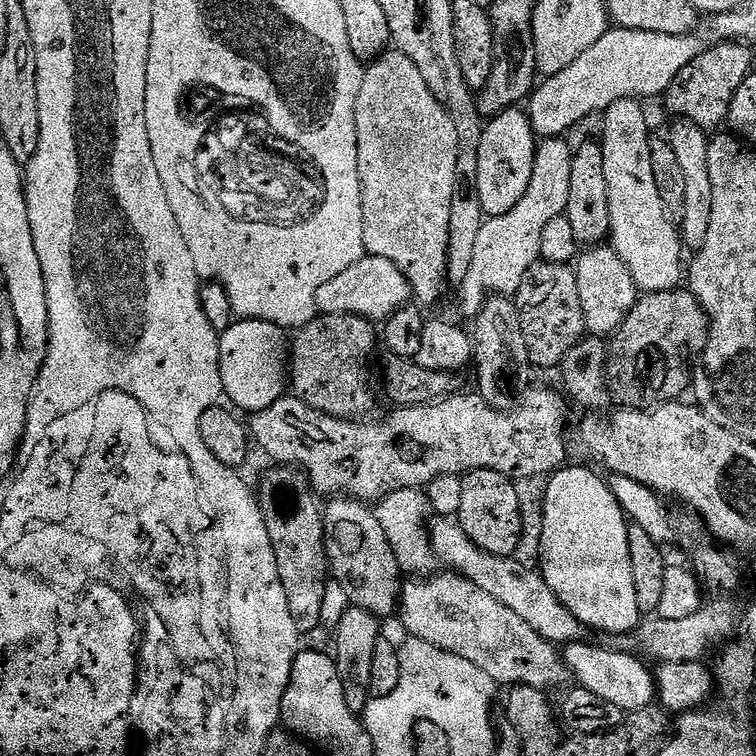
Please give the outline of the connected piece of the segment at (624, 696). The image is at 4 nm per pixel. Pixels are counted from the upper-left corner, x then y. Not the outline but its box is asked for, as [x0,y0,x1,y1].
[562,642,658,713]

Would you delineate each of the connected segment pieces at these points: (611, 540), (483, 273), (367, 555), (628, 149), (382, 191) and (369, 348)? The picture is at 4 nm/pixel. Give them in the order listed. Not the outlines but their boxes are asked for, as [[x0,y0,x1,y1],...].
[[538,467,642,632],[458,138,573,318],[323,496,402,618],[602,99,682,293],[354,50,458,306],[290,315,378,420]]

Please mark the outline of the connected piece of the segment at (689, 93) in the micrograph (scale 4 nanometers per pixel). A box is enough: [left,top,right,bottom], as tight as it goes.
[666,42,753,130]

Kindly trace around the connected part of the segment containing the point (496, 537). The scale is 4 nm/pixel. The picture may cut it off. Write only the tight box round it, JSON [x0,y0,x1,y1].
[458,470,524,556]

